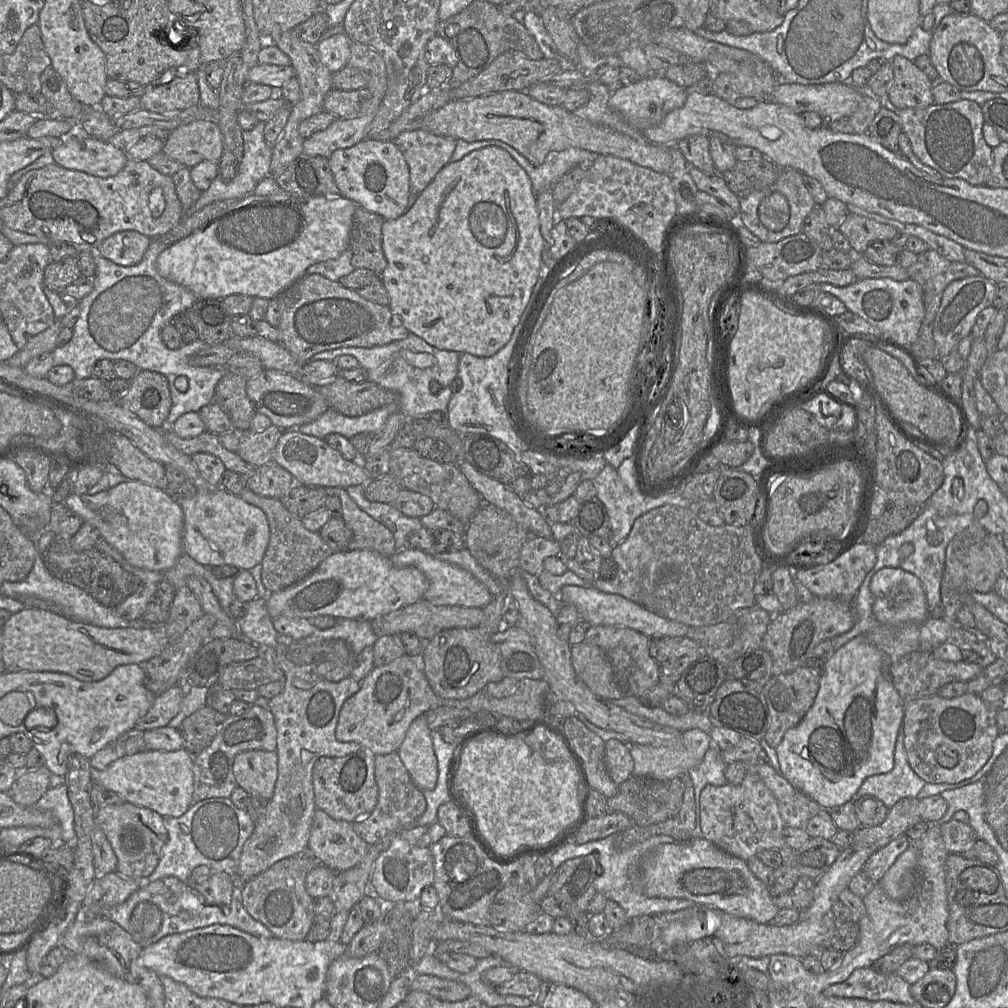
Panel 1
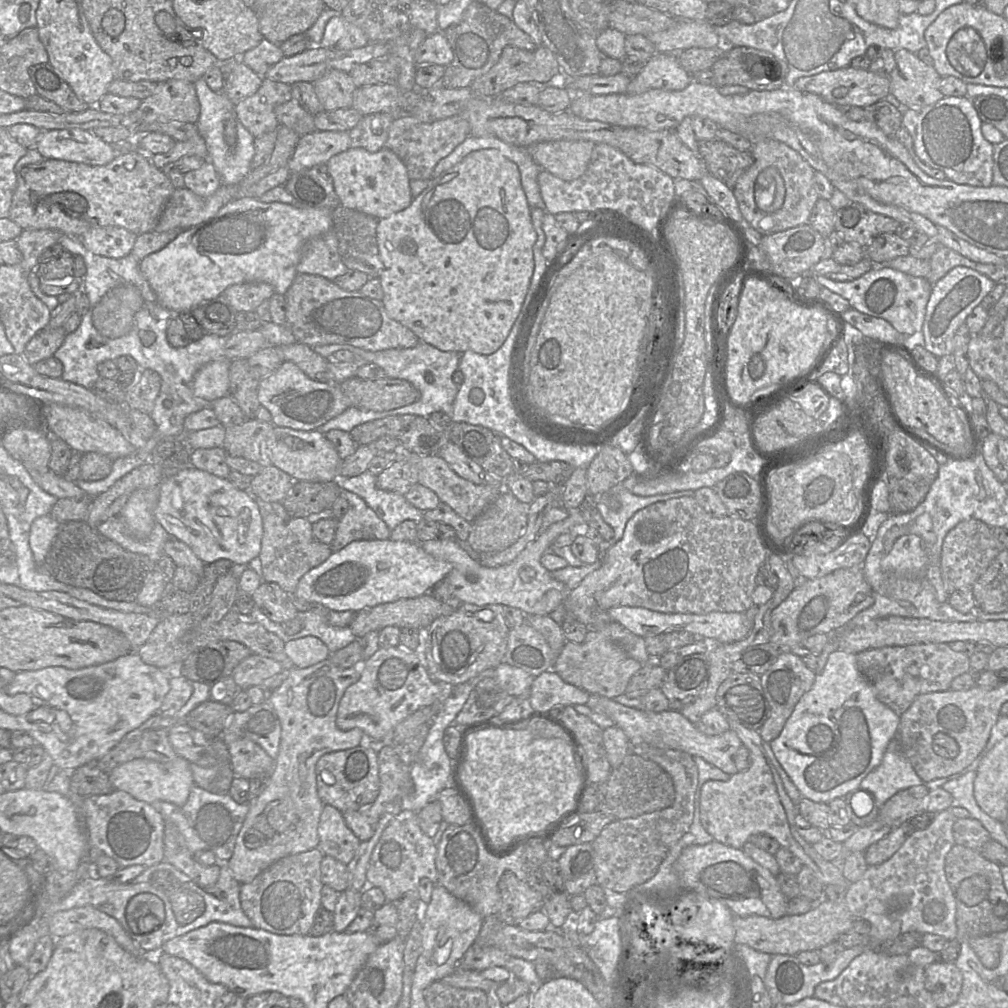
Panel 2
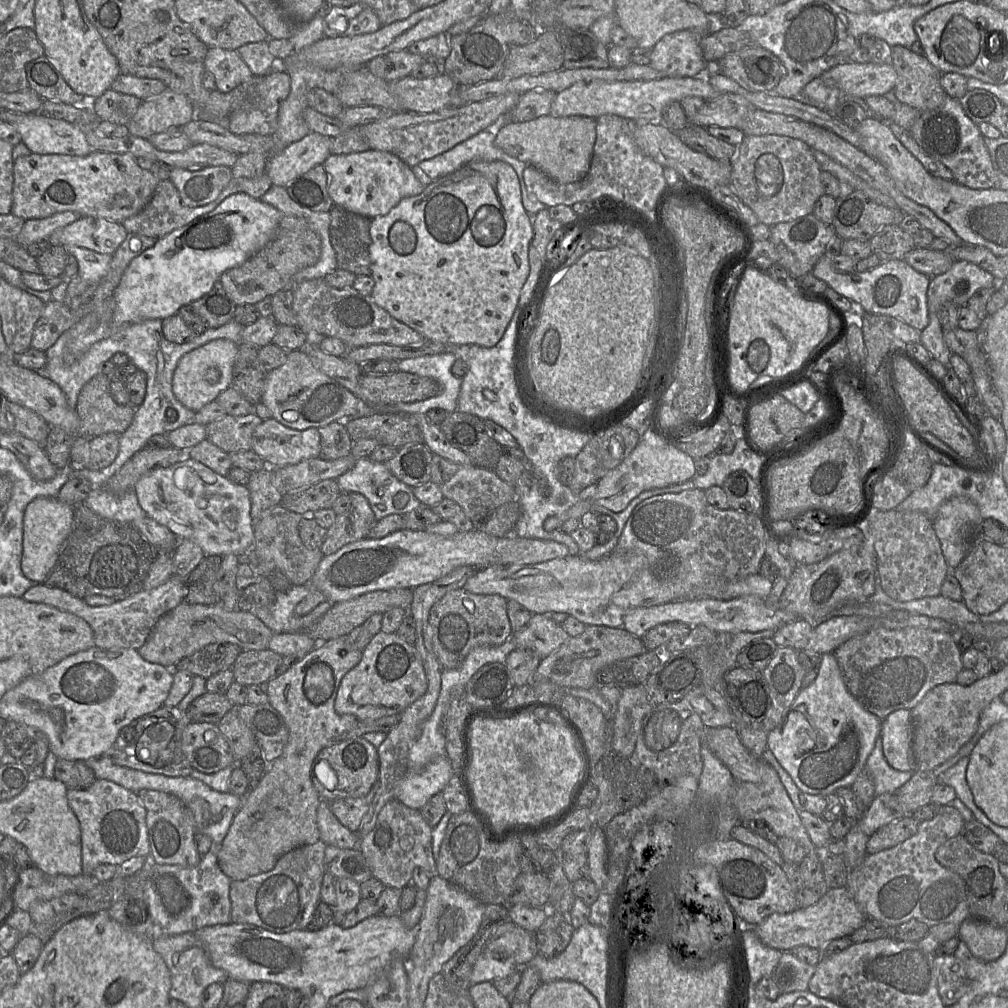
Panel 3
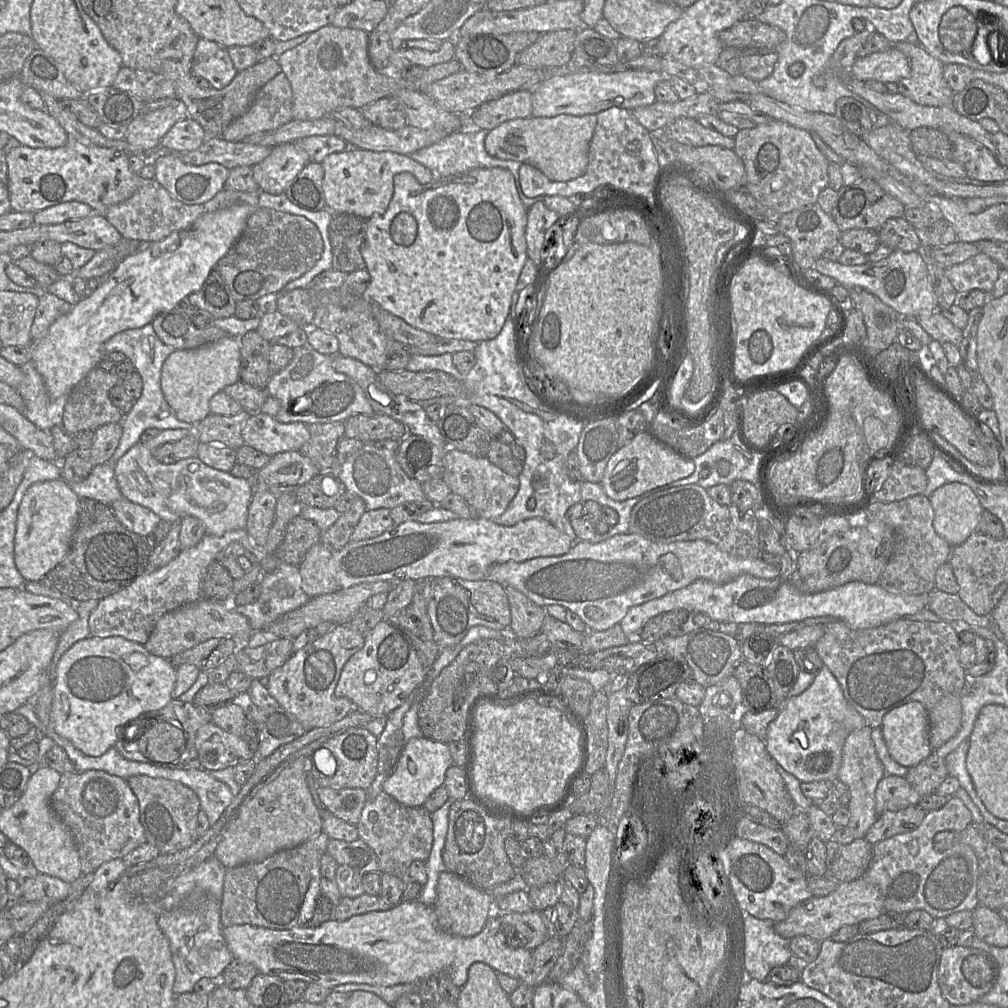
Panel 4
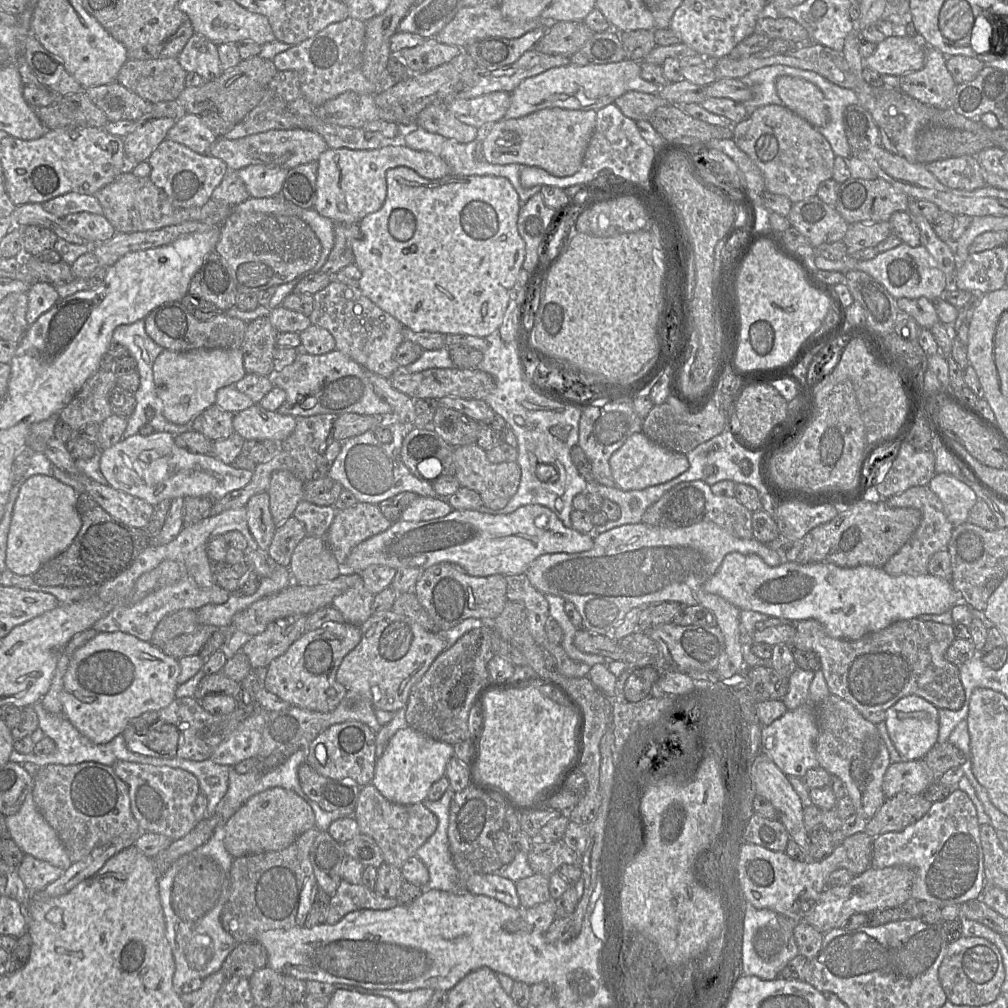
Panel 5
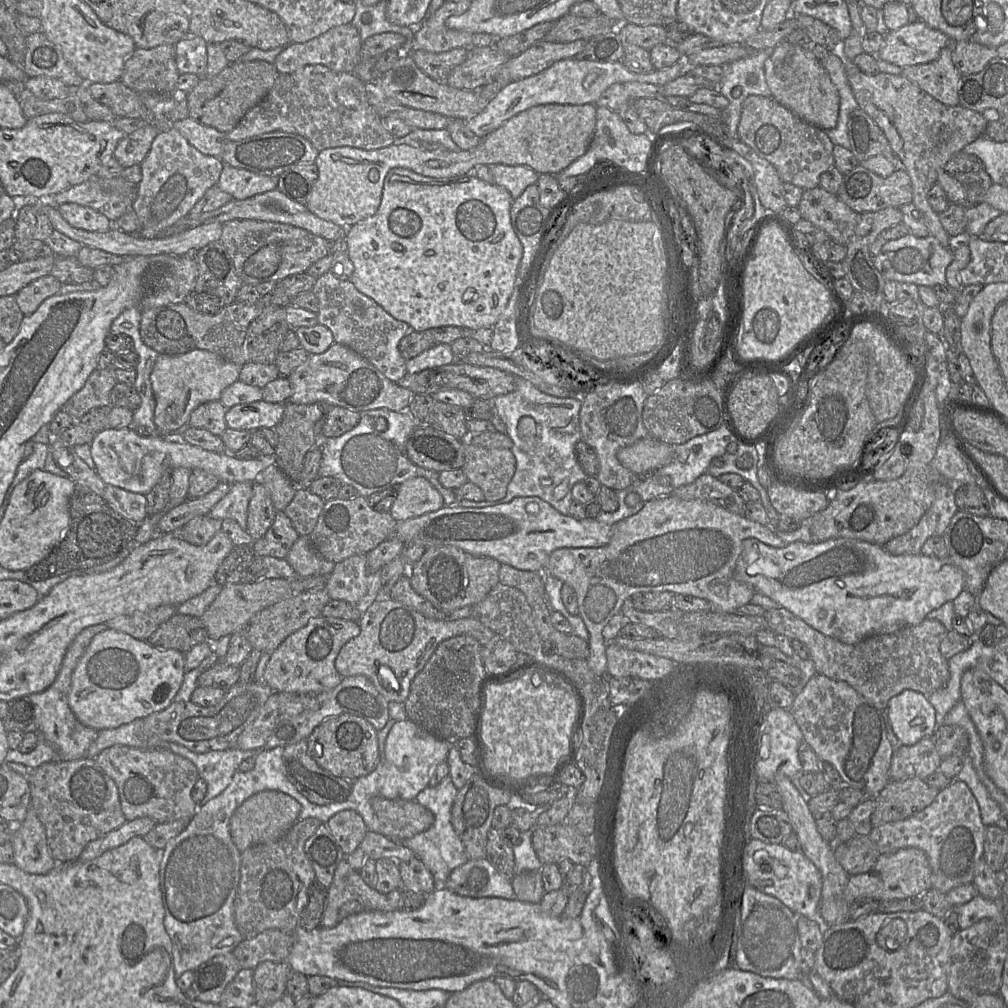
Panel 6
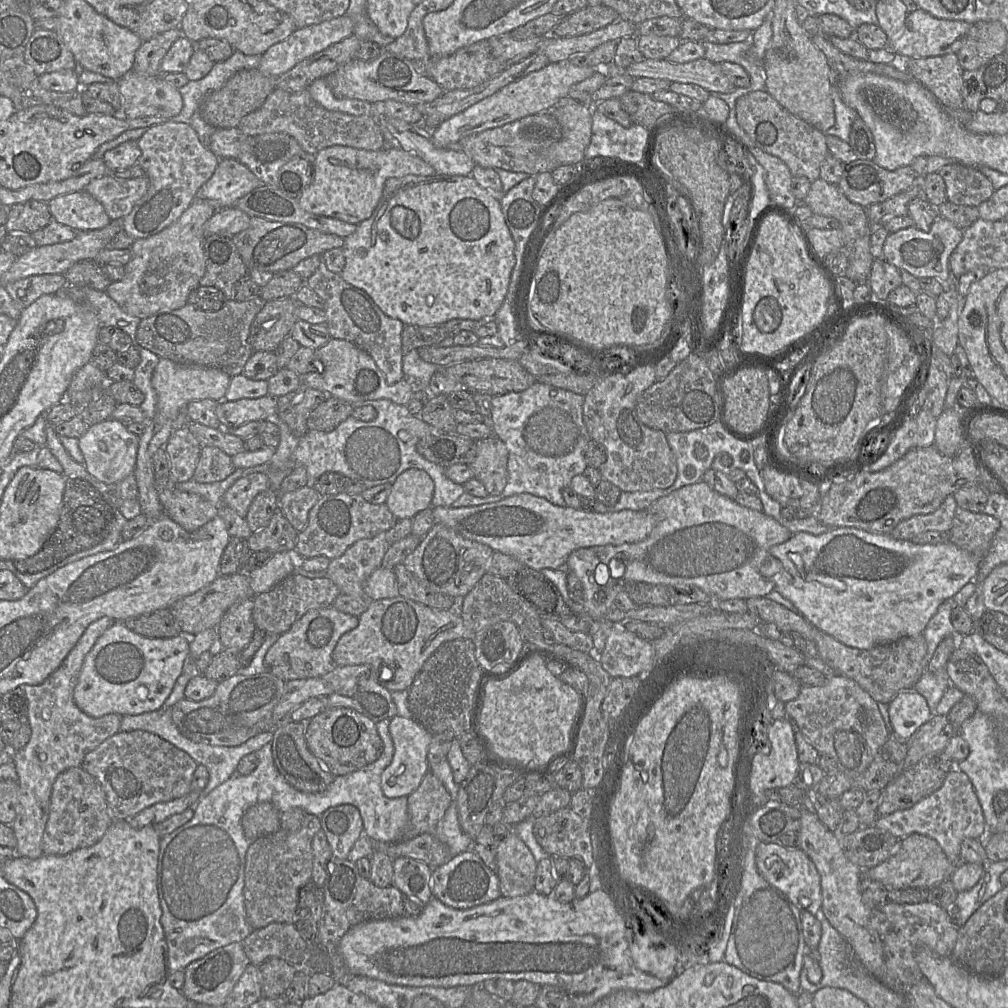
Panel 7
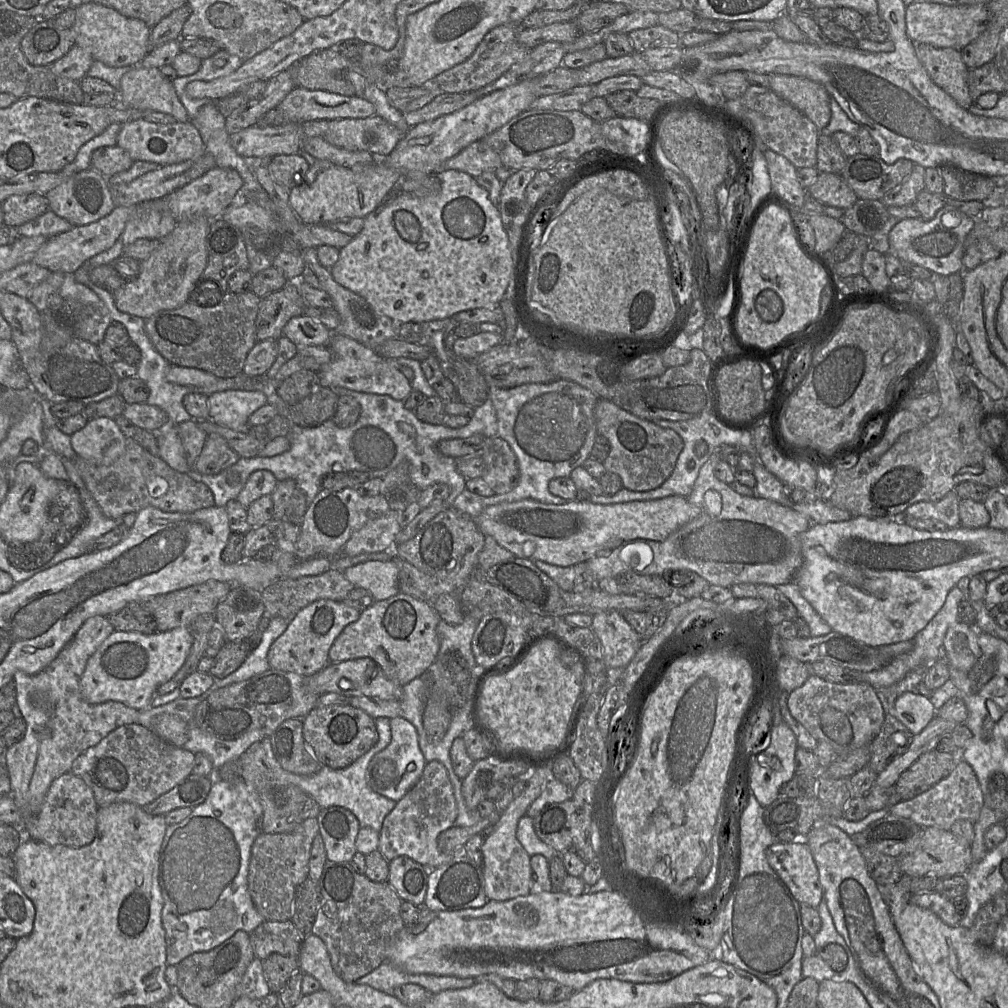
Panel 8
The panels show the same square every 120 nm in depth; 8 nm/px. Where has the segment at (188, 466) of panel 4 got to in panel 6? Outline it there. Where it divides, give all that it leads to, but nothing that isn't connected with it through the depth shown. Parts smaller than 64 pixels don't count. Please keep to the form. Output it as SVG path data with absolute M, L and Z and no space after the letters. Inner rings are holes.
M106 428L95 434L90 444L96 473L107 484L147 495L160 479L171 470L179 467L190 471L200 469L216 476L221 482L256 482L262 471L275 464L275 454L260 455L255 459L243 460L233 454L215 453L190 445L180 440L169 440L162 436L139 436L133 428Z

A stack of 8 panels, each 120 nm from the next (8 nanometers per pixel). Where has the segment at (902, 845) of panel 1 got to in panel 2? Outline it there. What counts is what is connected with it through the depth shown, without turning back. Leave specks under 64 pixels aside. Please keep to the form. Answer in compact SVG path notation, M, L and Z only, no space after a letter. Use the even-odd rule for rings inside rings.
M911 822L893 828L885 837L867 848L864 852L866 864L876 866L891 858L914 831Z

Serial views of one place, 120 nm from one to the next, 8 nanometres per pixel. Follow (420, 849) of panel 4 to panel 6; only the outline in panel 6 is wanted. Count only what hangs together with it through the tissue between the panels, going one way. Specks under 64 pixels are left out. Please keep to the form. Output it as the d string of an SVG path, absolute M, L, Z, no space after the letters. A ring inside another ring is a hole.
M377 795L371 799L379 821L379 834L394 842L428 830L434 823L433 813L415 800L386 799Z

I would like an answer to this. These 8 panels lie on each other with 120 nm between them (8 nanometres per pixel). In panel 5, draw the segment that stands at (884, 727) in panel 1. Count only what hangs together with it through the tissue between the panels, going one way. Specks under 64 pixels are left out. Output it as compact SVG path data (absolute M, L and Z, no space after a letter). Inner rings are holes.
M823 672L814 673L810 684L807 701L794 710L787 710L780 718L768 726L762 727L761 752L765 753L785 774L802 777L809 769L819 766L815 754L818 726L815 716L815 705L830 695Z

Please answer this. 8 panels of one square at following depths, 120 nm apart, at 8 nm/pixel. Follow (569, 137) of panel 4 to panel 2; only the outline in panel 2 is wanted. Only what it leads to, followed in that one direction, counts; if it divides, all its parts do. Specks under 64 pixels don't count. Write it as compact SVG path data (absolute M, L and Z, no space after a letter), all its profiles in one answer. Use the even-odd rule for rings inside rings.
M558 140L539 142L526 150L542 170L572 181L585 173L595 146L590 141Z

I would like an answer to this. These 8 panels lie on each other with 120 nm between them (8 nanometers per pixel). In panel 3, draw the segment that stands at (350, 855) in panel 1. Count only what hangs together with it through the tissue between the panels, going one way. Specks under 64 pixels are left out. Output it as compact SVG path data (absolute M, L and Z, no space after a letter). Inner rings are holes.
M321 800L316 814L319 840L326 846L335 846L340 849L358 847L357 834L343 826L330 809L329 803Z

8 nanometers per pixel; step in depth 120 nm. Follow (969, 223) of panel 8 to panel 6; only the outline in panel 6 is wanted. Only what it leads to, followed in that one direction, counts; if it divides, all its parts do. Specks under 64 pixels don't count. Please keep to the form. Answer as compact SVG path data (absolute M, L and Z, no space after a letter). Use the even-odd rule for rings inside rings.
M911 233L886 241L873 259L874 265L885 280L934 287L946 284L946 269L953 260L953 247L943 246L935 237L917 237Z

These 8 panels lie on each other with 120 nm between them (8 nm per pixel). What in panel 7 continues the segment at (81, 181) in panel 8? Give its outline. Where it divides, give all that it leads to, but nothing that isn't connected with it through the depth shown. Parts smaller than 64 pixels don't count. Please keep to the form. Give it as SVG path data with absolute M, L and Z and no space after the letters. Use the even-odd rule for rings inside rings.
M85 190L56 196L48 204L52 217L75 231L101 229L111 222L104 206Z

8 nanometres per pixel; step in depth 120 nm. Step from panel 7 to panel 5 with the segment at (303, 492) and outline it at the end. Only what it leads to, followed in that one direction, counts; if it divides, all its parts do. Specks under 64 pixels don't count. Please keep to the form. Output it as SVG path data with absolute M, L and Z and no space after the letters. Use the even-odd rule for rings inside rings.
M301 500L293 513L293 517L303 523L307 536L324 538L335 514L336 510L333 506L317 506Z

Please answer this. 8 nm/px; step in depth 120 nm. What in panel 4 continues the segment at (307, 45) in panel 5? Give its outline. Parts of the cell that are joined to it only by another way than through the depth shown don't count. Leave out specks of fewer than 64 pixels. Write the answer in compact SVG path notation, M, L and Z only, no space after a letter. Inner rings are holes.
M331 24L312 32L306 41L285 51L277 61L288 78L293 92L293 120L317 120L339 108L362 109L401 89L423 91L429 84L461 70L455 59L426 68L416 79L401 79L389 71L375 69L368 54L369 33Z

